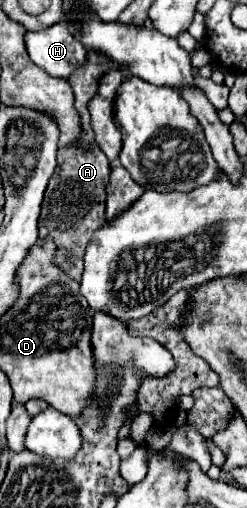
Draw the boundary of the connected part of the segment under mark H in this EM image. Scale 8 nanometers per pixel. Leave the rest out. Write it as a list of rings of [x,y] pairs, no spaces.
[[[64,22],[26,32],[26,50],[36,66],[52,76],[68,78],[72,70],[84,66],[88,50],[70,34]]]

